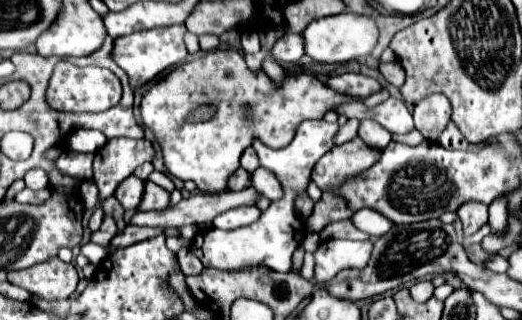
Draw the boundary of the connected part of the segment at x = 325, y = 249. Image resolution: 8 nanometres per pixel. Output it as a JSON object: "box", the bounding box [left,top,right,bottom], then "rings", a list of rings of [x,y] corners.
{"box":[315,239,371,283],"rings":[[[327,239],[321,241],[315,251],[315,281],[323,283],[333,279],[343,269],[361,269],[367,265],[371,255],[371,241],[345,241]]]}

